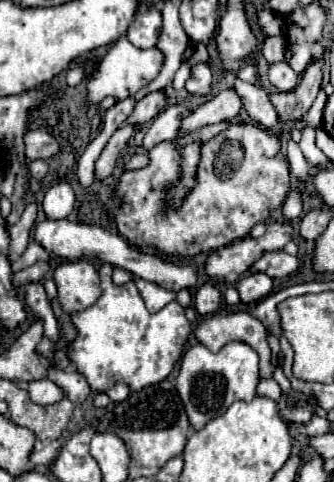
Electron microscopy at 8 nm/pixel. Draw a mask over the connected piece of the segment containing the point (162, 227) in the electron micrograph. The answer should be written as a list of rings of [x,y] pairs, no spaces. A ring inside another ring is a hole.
[[[231,123],[227,131],[223,131],[211,141],[205,141],[201,147],[201,159],[197,163],[195,187],[185,195],[185,201],[179,209],[173,209],[167,201],[169,185],[175,185],[181,177],[181,151],[177,149],[179,137],[153,147],[147,153],[147,167],[137,171],[125,171],[117,181],[117,195],[123,201],[119,211],[115,213],[119,235],[125,237],[133,247],[153,245],[159,253],[175,257],[193,257],[201,251],[213,251],[229,245],[235,239],[247,237],[257,223],[265,223],[269,215],[283,205],[289,193],[289,165],[281,153],[279,140],[282,126],[270,130],[259,123]]]

